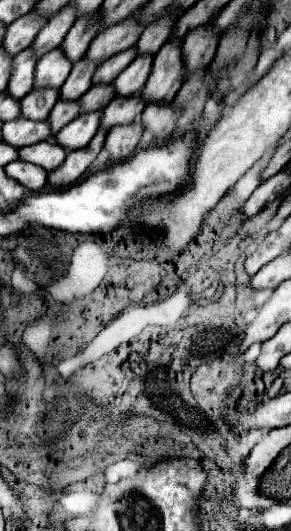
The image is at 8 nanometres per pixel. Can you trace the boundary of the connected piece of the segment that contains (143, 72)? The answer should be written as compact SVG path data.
M138 54L136 60L126 70L122 70L122 74L114 80L116 94L120 94L120 96L138 94L148 80L148 74L152 70L152 62L154 62L152 54L150 56L148 54Z

